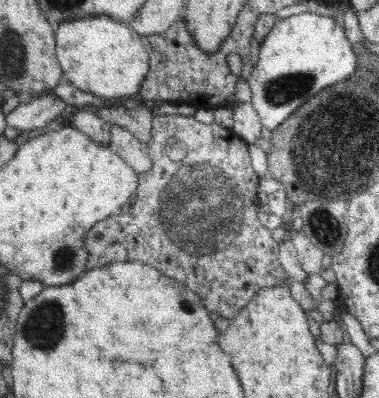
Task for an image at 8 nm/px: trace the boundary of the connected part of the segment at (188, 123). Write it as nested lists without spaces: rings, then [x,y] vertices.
[[[179,114],[155,116],[153,120],[153,132],[151,140],[148,142],[148,150],[152,159],[152,166],[140,176],[137,181],[137,194],[133,194],[133,202],[129,200],[129,206],[120,206],[111,217],[104,218],[89,230],[85,238],[85,249],[89,254],[88,266],[109,266],[110,263],[117,262],[141,262],[145,266],[152,266],[164,275],[181,282],[202,300],[204,307],[217,312],[221,318],[233,318],[237,314],[223,314],[223,312],[239,312],[242,308],[257,296],[258,291],[265,291],[268,287],[277,286],[284,283],[287,278],[285,270],[282,270],[281,262],[278,261],[278,242],[272,237],[272,230],[265,228],[258,221],[257,208],[257,170],[251,166],[251,158],[248,152],[248,144],[245,143],[232,128],[221,127],[219,124],[203,124],[196,120],[194,116],[184,116]]]

